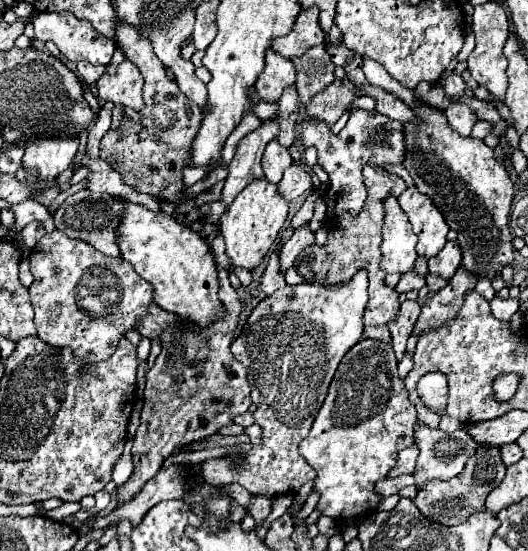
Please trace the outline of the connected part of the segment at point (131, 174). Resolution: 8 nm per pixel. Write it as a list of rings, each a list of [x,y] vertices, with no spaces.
[[[116,23],[116,39],[126,53],[126,59],[136,63],[144,77],[144,103],[142,121],[130,121],[116,131],[108,131],[100,141],[100,159],[110,163],[122,179],[142,193],[162,197],[168,201],[184,201],[182,193],[182,167],[188,165],[190,145],[200,127],[202,111],[188,99],[174,81],[166,77],[166,67],[152,53],[148,39],[144,39],[132,25]]]

